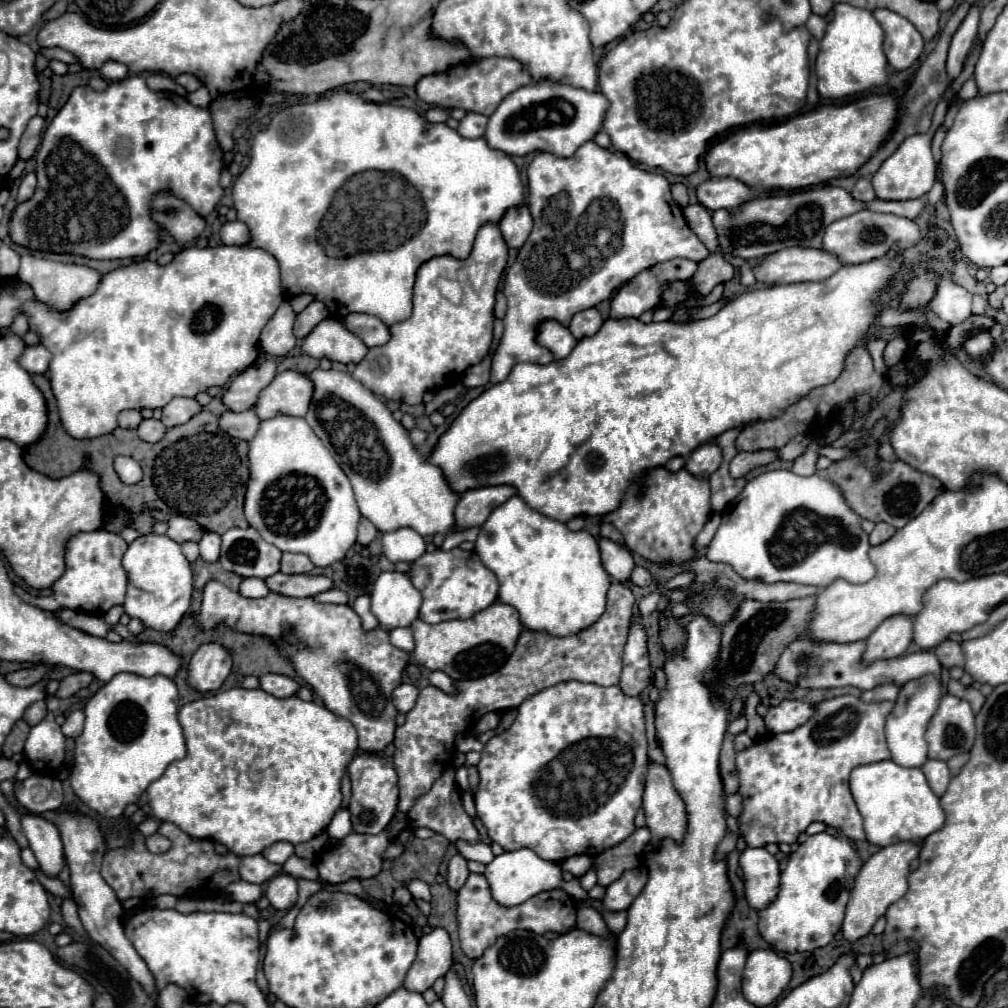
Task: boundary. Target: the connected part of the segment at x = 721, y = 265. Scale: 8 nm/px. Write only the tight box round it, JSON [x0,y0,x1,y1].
[690,253,734,295]

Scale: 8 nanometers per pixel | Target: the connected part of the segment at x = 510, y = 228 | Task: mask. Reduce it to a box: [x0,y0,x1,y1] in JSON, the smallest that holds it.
[498,203,532,249]

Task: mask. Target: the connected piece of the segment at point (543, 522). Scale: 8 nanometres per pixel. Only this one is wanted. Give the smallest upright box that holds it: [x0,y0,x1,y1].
[476,495,610,637]

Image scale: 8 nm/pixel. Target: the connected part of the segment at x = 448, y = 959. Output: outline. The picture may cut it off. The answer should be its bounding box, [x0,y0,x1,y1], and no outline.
[404,927,452,993]

